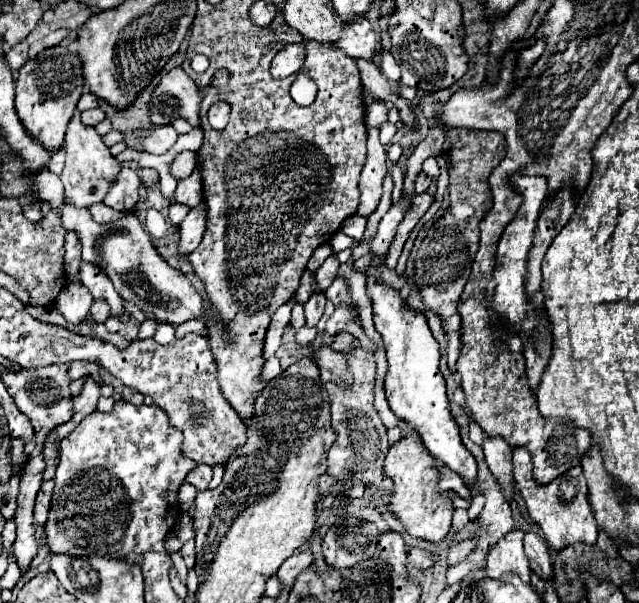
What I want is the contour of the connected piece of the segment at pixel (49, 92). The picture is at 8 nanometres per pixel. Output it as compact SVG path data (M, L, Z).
M74 55L72 61L28 61L20 71L18 71L18 79L16 79L16 113L22 121L22 125L26 127L26 131L40 143L44 145L48 151L56 151L62 143L64 143L64 133L66 133L66 125L72 119L72 113L76 109L76 103L82 95L84 89L84 75L82 75L82 61L78 61L78 57Z

